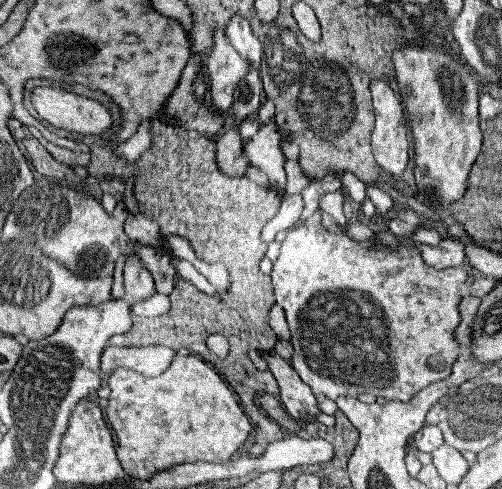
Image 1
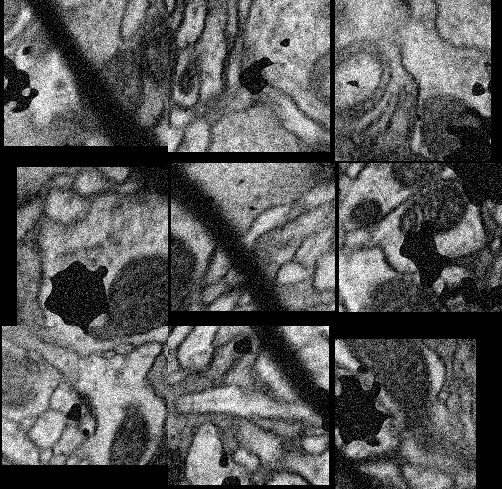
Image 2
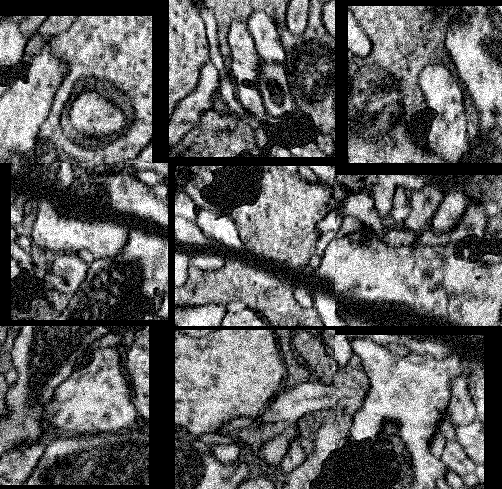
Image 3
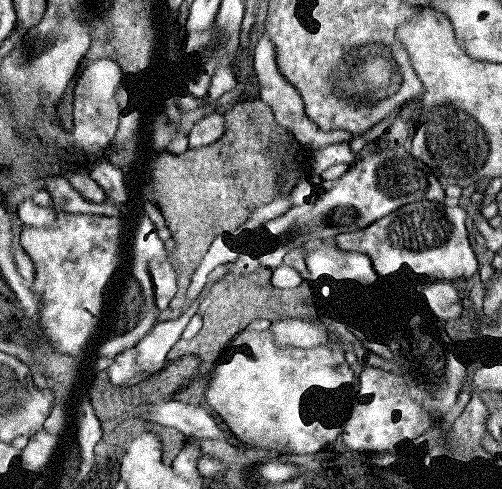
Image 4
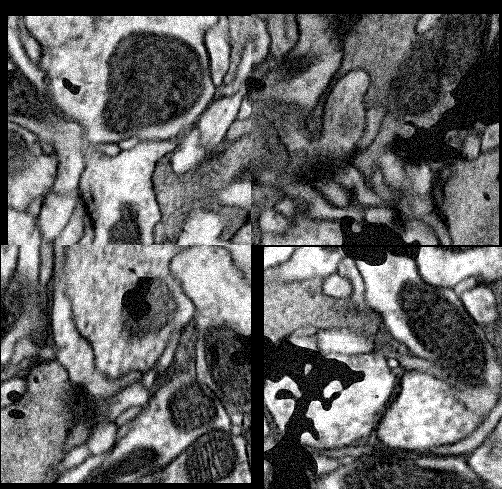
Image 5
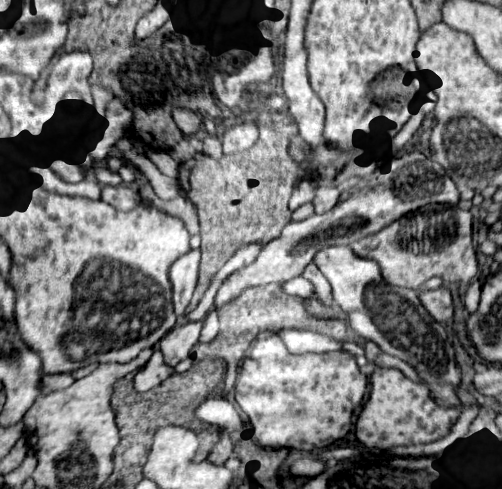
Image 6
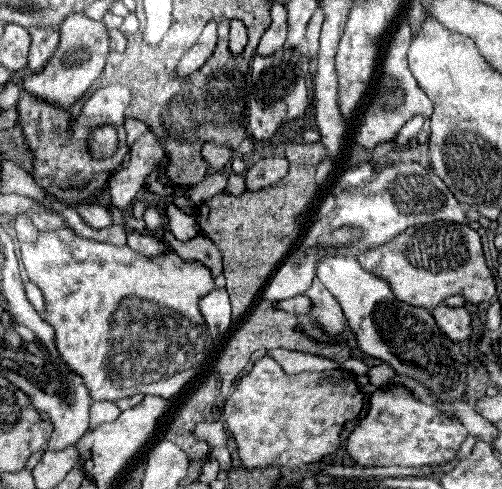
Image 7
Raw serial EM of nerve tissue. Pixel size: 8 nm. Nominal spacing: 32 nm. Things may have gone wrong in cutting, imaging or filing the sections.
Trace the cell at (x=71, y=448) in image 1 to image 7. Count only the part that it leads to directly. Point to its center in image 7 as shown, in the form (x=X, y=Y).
(x=402, y=432)

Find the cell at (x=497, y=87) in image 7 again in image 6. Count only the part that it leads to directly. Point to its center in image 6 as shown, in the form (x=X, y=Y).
(x=494, y=151)

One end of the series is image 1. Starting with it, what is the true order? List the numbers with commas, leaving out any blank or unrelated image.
1, 2, 3, 4, 5, 6, 7

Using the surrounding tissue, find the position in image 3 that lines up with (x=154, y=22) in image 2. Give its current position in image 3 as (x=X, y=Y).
(x=319, y=40)

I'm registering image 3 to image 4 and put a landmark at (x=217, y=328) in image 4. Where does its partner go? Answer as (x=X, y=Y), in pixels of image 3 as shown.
(x=277, y=301)

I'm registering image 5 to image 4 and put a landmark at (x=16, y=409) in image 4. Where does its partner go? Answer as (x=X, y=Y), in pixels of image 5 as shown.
(x=26, y=172)

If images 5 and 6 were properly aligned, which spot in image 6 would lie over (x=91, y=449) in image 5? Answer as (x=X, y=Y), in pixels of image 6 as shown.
(x=313, y=209)

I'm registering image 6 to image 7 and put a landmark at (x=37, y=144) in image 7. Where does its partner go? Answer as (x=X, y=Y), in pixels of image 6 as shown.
(x=9, y=107)

